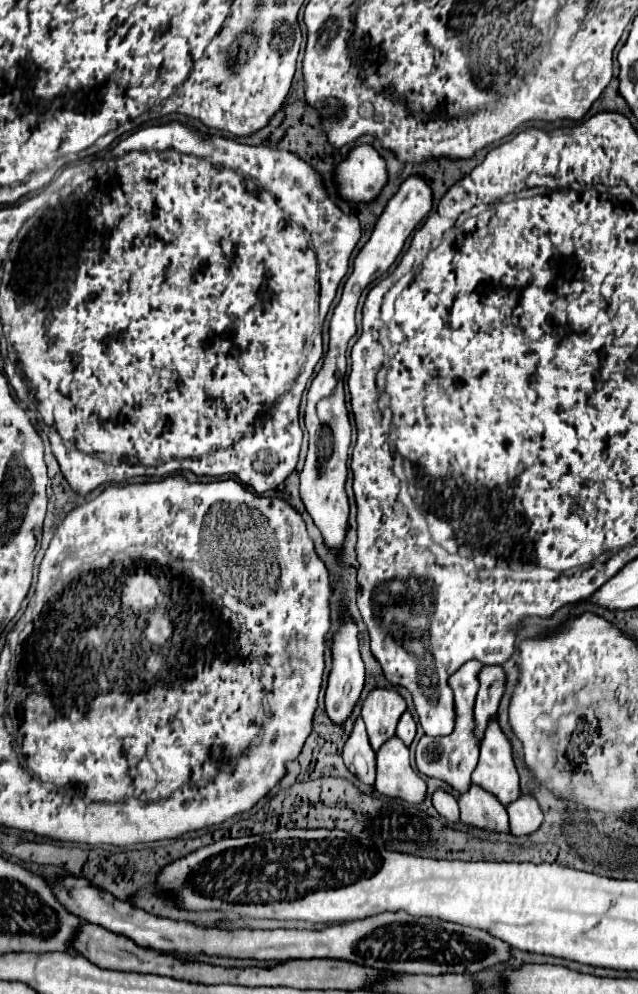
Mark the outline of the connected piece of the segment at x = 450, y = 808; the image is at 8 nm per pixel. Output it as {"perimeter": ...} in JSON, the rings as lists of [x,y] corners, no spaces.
{"perimeter":[[[435,789],[431,799],[433,799],[433,807],[447,821],[459,821],[459,805],[457,805],[457,799],[451,793],[447,793],[445,789]]]}

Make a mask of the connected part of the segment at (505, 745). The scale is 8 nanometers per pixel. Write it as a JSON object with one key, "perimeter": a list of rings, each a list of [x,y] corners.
{"perimeter":[[[493,717],[485,729],[481,757],[471,781],[497,795],[503,805],[509,805],[511,799],[521,795],[519,775],[513,763],[513,747],[509,737],[501,731],[497,717]]]}

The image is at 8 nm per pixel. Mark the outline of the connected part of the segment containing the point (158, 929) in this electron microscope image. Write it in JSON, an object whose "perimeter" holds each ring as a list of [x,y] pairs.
{"perimeter":[[[61,877],[53,885],[57,901],[81,921],[101,925],[113,933],[125,935],[141,947],[155,951],[183,951],[183,953],[207,953],[221,957],[251,957],[251,959],[345,959],[357,965],[369,965],[375,969],[387,969],[393,973],[411,975],[443,975],[443,973],[479,973],[495,965],[503,965],[511,959],[509,943],[489,935],[483,929],[463,927],[437,917],[411,917],[405,911],[379,913],[359,921],[327,927],[323,931],[221,931],[203,929],[185,921],[173,921],[157,915],[149,915],[129,901],[115,899],[101,887],[91,885],[85,877]]]}

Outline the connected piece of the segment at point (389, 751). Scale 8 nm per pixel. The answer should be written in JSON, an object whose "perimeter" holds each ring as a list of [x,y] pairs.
{"perimeter":[[[393,735],[377,751],[377,779],[375,789],[387,797],[399,797],[413,805],[425,799],[425,781],[413,771],[407,745]]]}

